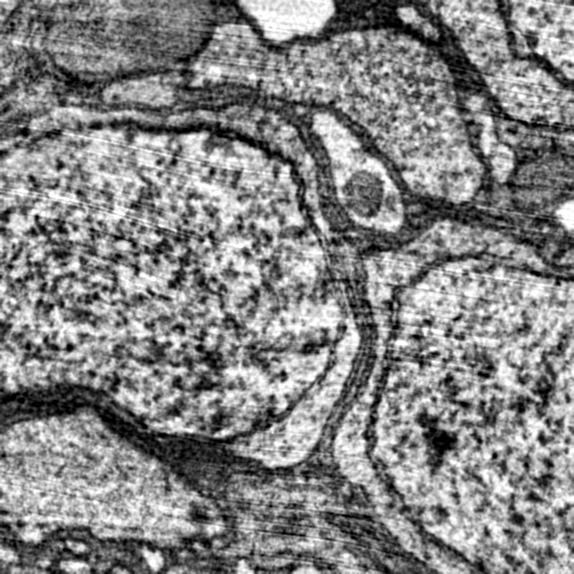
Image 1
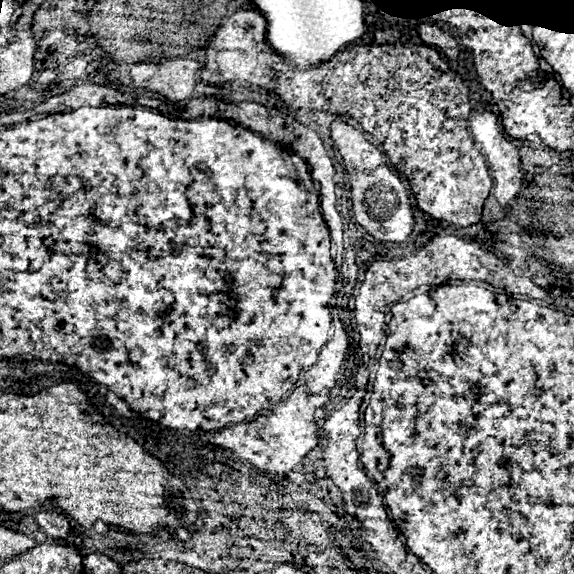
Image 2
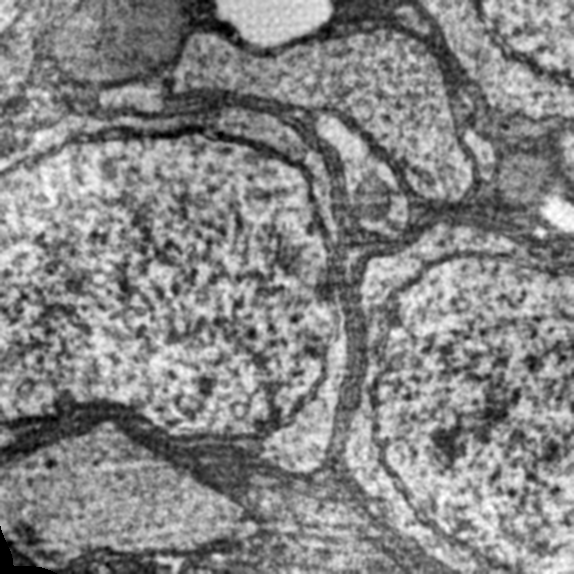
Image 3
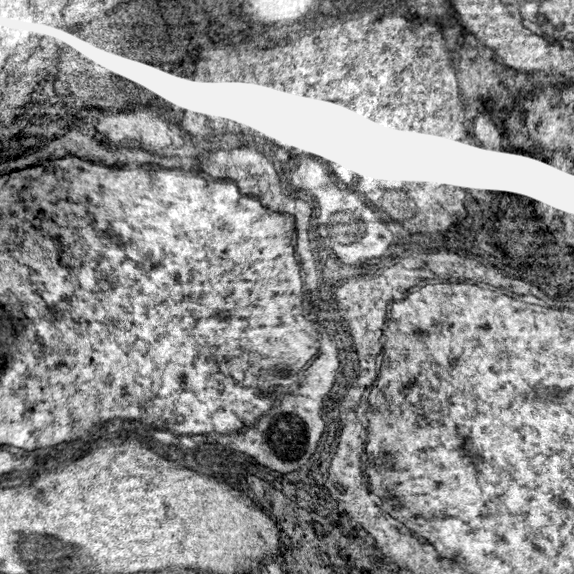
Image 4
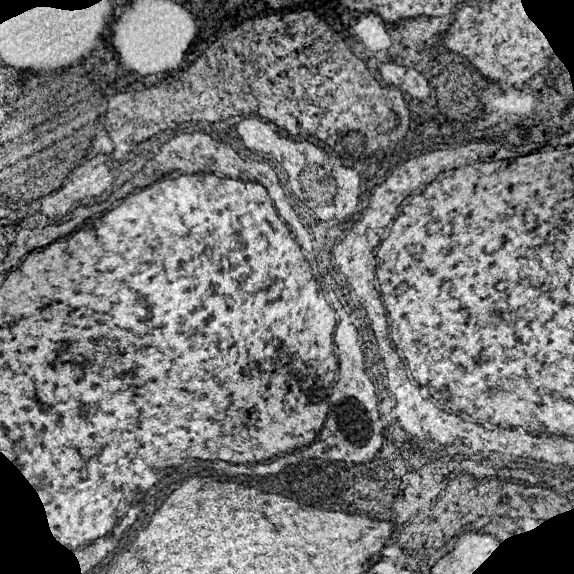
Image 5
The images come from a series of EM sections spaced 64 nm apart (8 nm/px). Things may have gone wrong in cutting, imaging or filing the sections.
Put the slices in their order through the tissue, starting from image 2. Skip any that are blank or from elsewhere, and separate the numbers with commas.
2, 1, 3, 5, 4

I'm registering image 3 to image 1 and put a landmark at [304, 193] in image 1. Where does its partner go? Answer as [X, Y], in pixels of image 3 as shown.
[317, 191]

